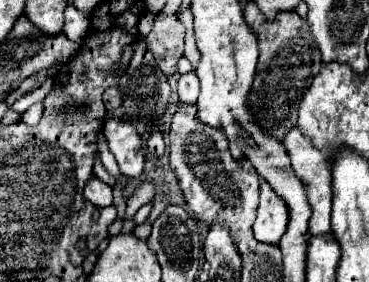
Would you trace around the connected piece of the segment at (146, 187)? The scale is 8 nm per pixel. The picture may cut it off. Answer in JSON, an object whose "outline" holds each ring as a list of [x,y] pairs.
{"outline":[[[143,182],[137,190],[135,190],[135,194],[127,200],[127,210],[125,210],[125,214],[127,214],[127,218],[133,218],[135,216],[135,212],[143,206],[143,204],[147,204],[147,202],[151,202],[151,198],[153,198],[153,194],[155,194],[155,190],[153,190],[153,184],[151,182]]]}

